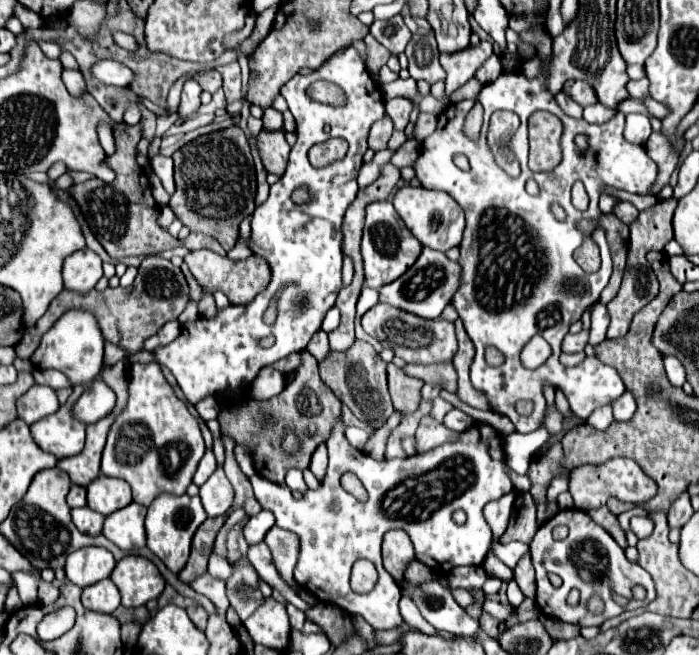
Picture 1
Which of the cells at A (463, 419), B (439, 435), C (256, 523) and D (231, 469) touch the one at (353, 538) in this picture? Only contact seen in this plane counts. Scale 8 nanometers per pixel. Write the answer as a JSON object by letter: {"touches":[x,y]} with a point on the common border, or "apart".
{"A":{"touches":[467,428]},"B":{"touches":[438,445]},"C":{"touches":[271,513]},"D":{"touches":[254,493]}}

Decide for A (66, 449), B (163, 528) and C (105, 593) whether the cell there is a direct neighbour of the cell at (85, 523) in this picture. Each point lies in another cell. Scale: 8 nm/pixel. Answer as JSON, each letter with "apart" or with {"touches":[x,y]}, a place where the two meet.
{"A":"apart","B":"apart","C":"apart"}

